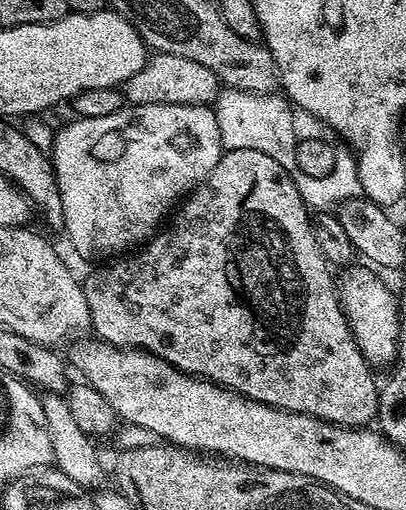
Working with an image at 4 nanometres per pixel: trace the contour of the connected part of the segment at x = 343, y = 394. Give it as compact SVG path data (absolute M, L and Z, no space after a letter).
M255 149L225 151L221 160L215 165L215 169L211 169L209 176L198 187L193 188L188 198L176 208L175 214L168 220L169 227L168 223L162 226L138 250L142 250L138 255L106 262L109 263L106 267L91 272L87 277L84 276L83 286L87 297L91 331L92 334L97 334L94 336L100 342L109 343L112 347L147 351L150 355L159 356L180 371L219 384L234 395L244 395L247 399L266 403L268 407L303 413L340 427L361 429L372 424L377 418L379 383L373 380L374 368L359 349L351 333L349 318L341 308L341 296L335 275L333 279L332 273L329 272L329 263L325 260L320 245L317 244L317 235L309 224L310 208L305 206L297 188L298 180L293 178L294 176L287 169L283 169L283 165L279 165L279 161L267 157L267 153L258 153Z

